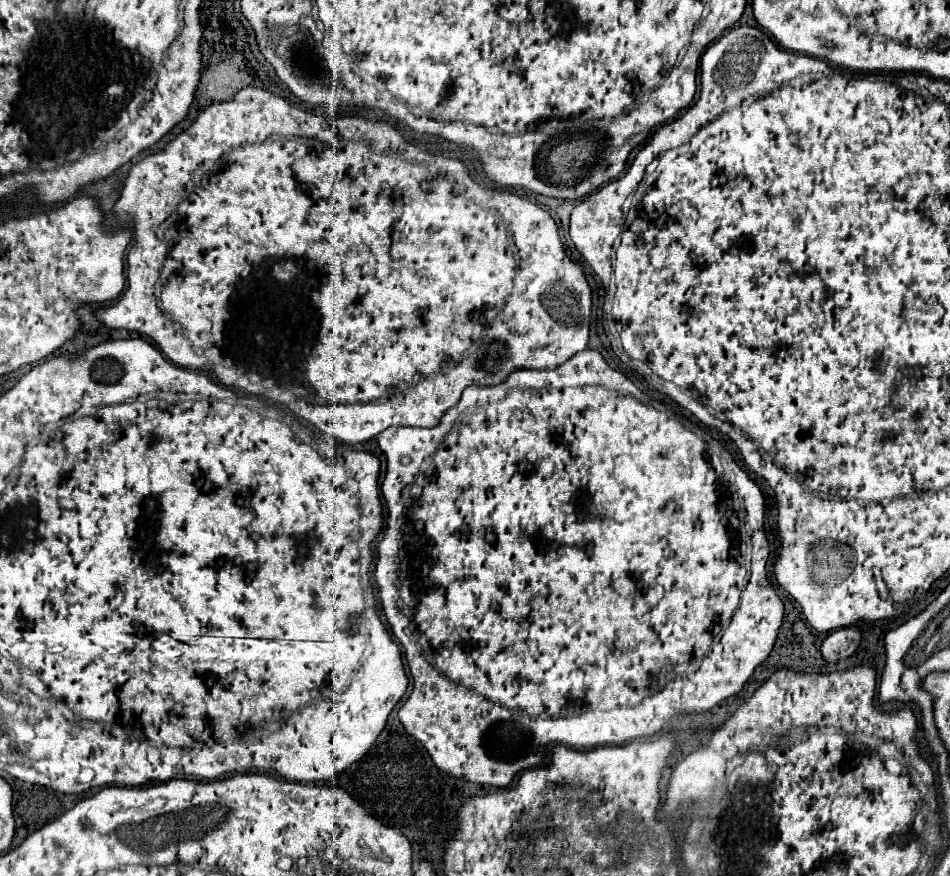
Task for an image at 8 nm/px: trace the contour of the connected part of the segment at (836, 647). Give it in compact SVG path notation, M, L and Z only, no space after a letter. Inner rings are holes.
M841 628L827 636L827 640L821 644L821 658L825 662L837 662L841 658L849 658L861 642L859 628Z

